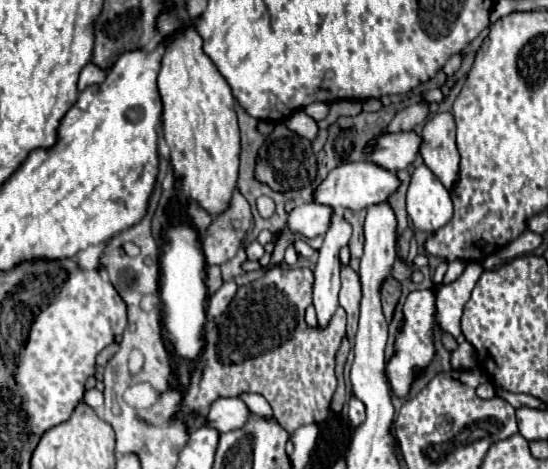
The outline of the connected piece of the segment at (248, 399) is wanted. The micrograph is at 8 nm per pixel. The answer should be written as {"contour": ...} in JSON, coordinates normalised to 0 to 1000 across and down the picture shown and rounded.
{"contour":[[[440,838],[436,842],[436,851],[462,876],[462,881],[469,881],[469,885],[495,885],[498,881],[498,872],[495,872],[495,864],[487,859],[487,851],[480,846],[480,842],[473,842],[473,838]]]}

